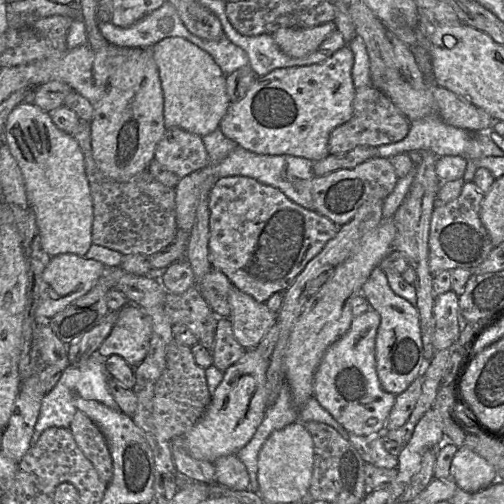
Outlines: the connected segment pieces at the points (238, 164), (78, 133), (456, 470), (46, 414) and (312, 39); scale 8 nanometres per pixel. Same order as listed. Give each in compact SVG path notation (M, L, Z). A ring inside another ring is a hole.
M239 145L220 163L214 166L217 178L246 176L279 189L288 199L308 210L314 210L312 197L313 161L292 155L263 155L248 151Z
M81 121L73 134L83 155L93 201L92 244L125 254L153 255L175 241L175 188L159 182L149 170L120 182L104 175L96 164L91 147L91 122Z
M460 447L450 466L450 478L458 488L475 493L497 481L494 467L482 456L467 447Z
M95 351L82 365L67 366L54 388L42 399L40 413L35 424L34 433L30 441L30 447L36 445L41 434L46 429L51 427L70 427L70 423L77 411L74 405L75 393L78 393L79 396L85 400L96 400L113 410L120 411L118 404L113 399L108 388L109 375L104 365L105 360L106 357Z
M331 21L311 28L279 28L271 35L284 54L303 58L316 51L336 29L335 22Z

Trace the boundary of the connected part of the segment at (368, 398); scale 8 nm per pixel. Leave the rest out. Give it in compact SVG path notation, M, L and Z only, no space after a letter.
M373 309L353 317L349 330L325 351L314 375L313 396L349 433L358 436L380 435L386 438L385 423L395 403L396 395L386 392L379 382L375 363L375 337L380 315Z

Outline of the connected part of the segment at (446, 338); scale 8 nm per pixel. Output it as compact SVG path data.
M452 290L436 296L433 315L435 330L432 342L437 352L451 347L459 338L463 326L459 310L459 296Z

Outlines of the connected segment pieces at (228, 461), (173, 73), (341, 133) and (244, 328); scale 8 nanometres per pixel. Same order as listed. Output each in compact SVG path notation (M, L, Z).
M236 454L225 455L213 462L215 482L235 491L249 489L249 475L245 465Z
M167 37L151 49L164 95L166 129L179 127L204 137L219 128L231 101L226 89L227 75L212 56L182 37Z
M373 85L356 89L351 118L329 136L329 154L340 154L359 146L379 147L402 141L409 133L410 121L382 91Z
M234 286L229 291L228 301L231 309L229 320L236 340L245 349L256 348L269 328L277 322L277 313L272 312L265 302L258 302Z

